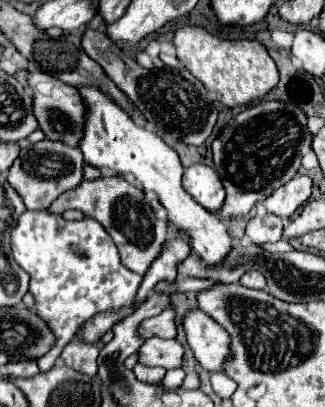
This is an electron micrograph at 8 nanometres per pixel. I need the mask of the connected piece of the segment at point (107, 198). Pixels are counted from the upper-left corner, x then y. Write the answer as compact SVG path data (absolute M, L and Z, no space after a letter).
M119 175L99 177L93 181L83 179L79 187L59 195L59 199L55 199L55 203L51 203L49 209L55 213L63 213L67 209L81 209L85 217L99 221L105 227L105 231L113 237L121 255L121 263L139 275L143 275L151 261L159 255L169 227L167 221L155 217L155 211L147 205L143 191Z

